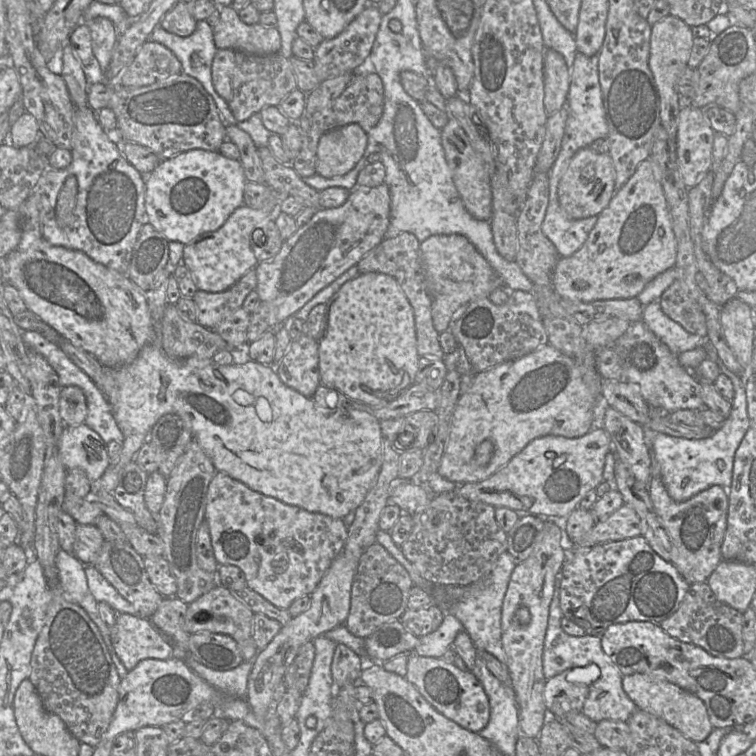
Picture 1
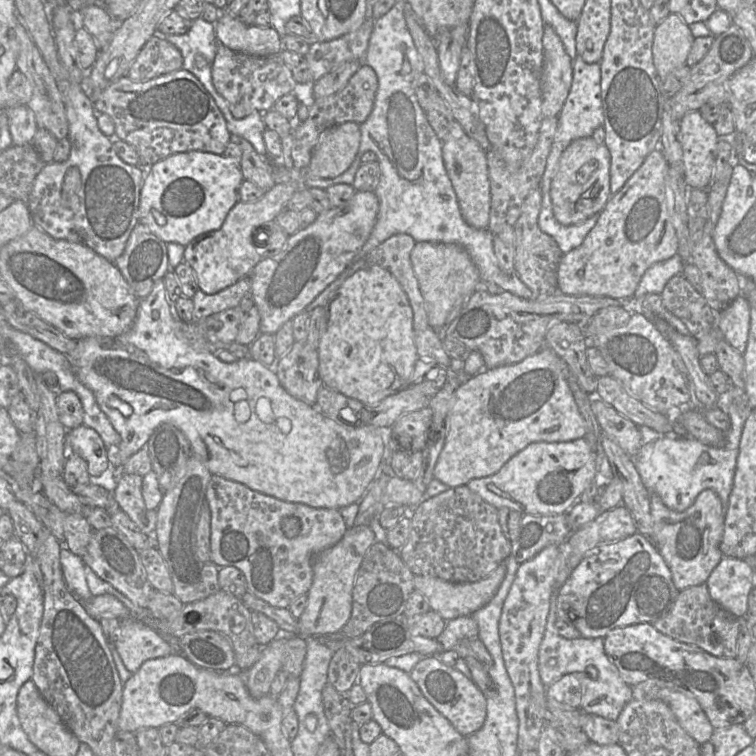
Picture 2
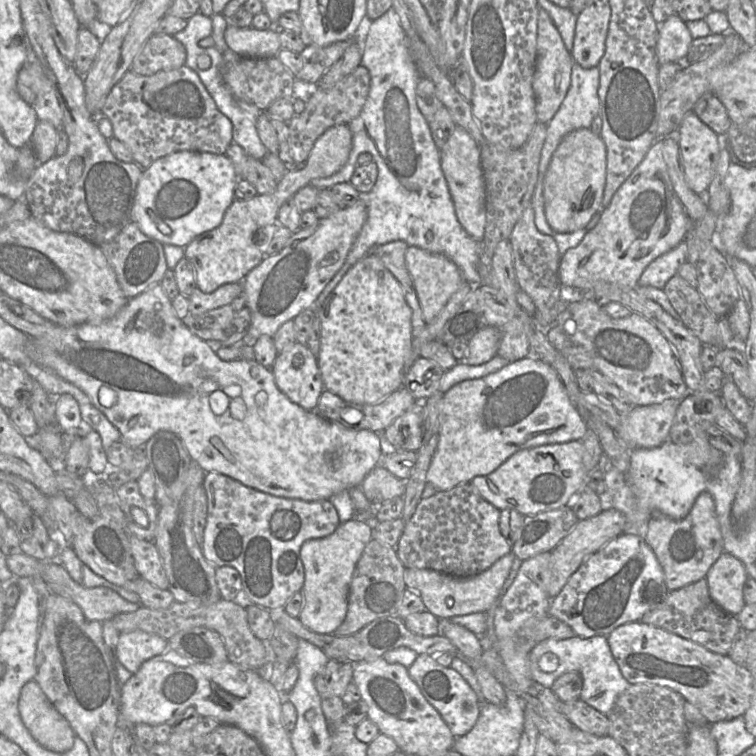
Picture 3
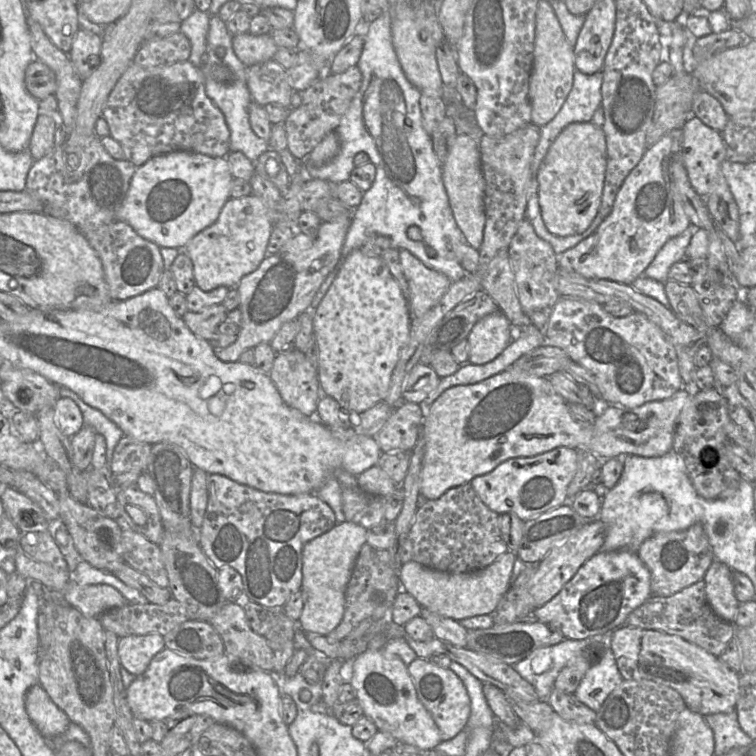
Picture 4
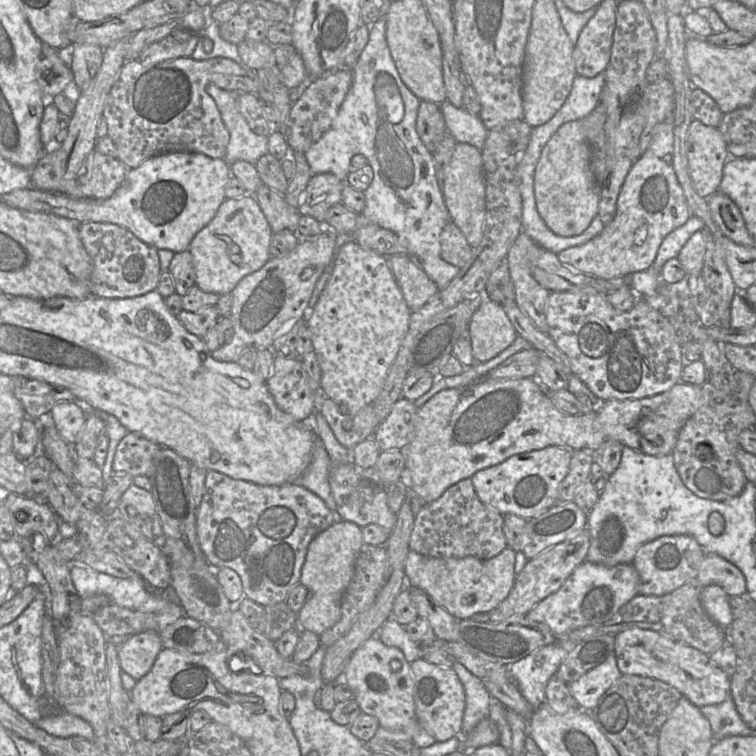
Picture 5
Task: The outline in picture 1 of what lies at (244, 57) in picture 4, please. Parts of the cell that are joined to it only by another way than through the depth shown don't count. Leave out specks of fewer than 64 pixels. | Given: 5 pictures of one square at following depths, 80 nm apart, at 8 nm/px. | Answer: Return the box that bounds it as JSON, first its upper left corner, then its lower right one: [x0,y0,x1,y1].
[213,6,281,55]

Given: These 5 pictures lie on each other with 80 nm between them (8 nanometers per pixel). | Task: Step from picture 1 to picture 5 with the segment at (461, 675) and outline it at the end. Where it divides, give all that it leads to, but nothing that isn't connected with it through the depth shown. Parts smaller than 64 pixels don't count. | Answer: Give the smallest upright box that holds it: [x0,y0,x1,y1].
[410,658,466,742]

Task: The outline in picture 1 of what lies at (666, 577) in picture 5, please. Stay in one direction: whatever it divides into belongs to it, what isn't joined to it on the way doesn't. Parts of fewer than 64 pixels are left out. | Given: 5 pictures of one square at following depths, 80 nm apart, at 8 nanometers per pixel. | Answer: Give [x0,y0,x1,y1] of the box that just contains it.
[643,427,729,585]

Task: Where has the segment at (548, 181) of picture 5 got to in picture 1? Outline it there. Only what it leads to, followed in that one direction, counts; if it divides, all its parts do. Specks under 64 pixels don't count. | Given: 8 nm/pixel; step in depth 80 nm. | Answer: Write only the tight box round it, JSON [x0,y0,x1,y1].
[557,147,615,220]

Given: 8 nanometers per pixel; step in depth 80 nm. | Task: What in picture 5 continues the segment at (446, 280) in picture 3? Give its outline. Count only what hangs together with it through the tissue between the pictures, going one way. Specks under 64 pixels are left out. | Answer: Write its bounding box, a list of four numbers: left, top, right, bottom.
[384,254,439,311]

